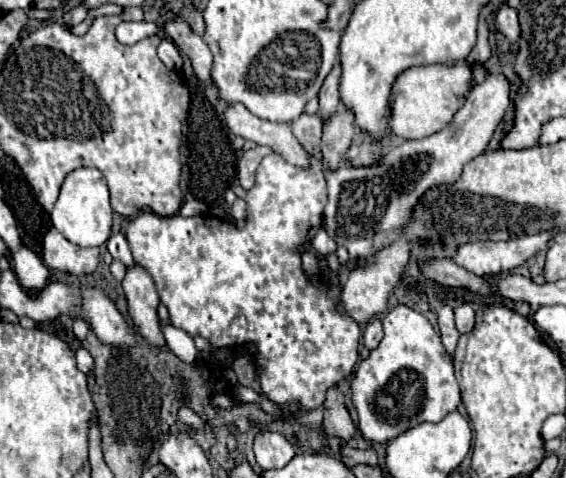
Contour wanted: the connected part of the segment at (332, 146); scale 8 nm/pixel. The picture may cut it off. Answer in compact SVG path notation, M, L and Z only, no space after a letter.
M340 106L338 112L334 112L326 120L320 150L330 168L340 168L344 164L344 154L352 142L354 132L356 132L354 114L346 106Z

